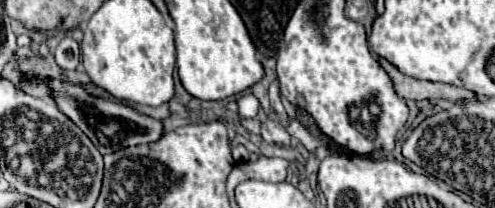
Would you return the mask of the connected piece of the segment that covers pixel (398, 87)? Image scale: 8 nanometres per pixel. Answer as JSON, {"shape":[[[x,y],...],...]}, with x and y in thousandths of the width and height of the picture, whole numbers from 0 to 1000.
{"shape":[[[764,274],[764,303],[776,322],[784,370],[796,399],[796,438],[812,476],[832,476],[832,486],[853,486],[853,476],[905,476],[905,486],[954,486],[958,447],[941,438],[937,418],[905,409],[905,399],[873,399],[873,389],[853,389],[824,370],[796,332],[780,284]]]}

